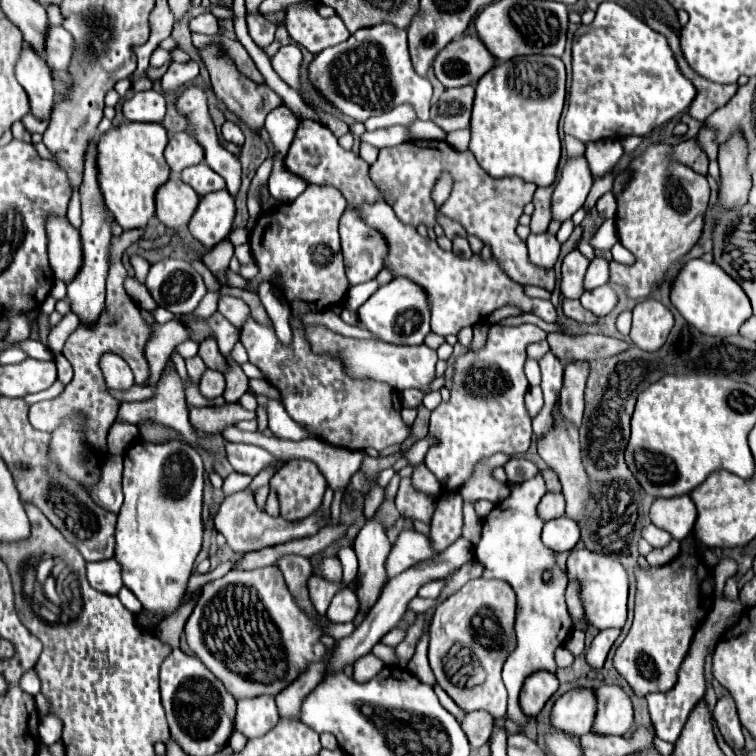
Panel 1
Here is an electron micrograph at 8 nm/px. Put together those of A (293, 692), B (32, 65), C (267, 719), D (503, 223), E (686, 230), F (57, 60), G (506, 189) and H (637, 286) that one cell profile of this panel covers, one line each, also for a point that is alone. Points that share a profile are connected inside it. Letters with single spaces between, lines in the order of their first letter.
A
B
C
D G
E H
F

